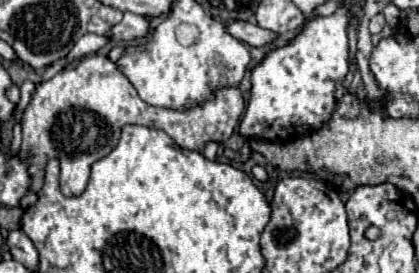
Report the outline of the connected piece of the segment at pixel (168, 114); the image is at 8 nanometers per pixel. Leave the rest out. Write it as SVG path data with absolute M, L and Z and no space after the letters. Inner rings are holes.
M94 54L82 58L76 68L64 68L50 80L38 84L36 94L32 96L32 102L24 110L22 118L20 160L28 164L32 192L41 190L44 167L50 158L56 158L62 170L60 188L64 196L78 196L88 184L92 164L116 148L120 132L126 124L164 130L180 148L202 152L208 142L224 144L238 126L242 112L244 100L238 88L222 88L216 92L214 100L186 112L154 108L140 100L130 80L116 68L114 62L106 56Z

